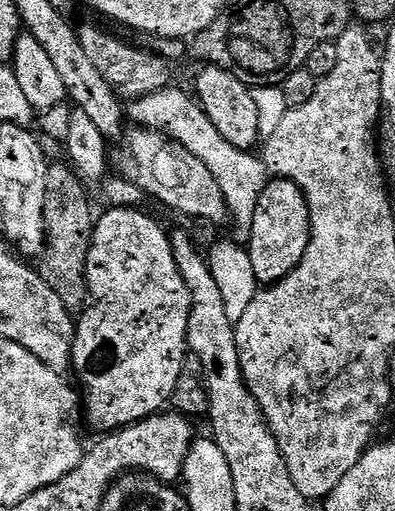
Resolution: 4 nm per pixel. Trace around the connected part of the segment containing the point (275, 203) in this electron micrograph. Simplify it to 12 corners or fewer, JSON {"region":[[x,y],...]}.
{"region":[[273,177],[246,243],[258,282],[270,287],[306,256],[304,191]]}

